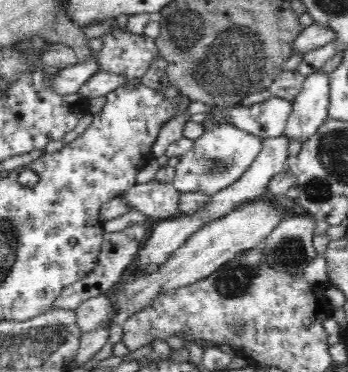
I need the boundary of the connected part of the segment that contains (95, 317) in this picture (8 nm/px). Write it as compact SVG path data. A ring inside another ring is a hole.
M98 295L81 302L74 310L76 326L82 333L106 328L113 317L109 295Z

